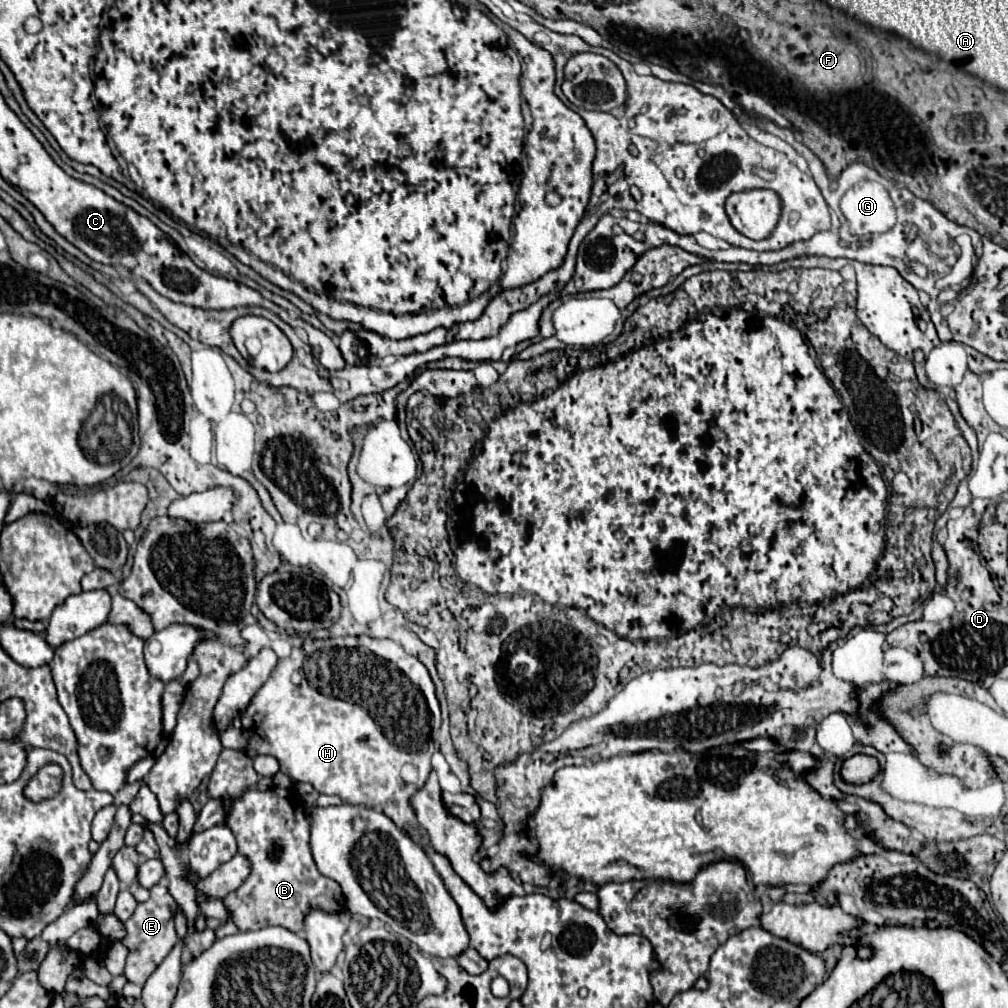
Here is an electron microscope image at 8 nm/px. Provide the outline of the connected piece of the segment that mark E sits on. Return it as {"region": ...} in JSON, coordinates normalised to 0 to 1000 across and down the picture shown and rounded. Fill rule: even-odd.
{"region":[[[156,876],[150,880],[150,890],[134,900],[134,906],[122,916],[126,928],[120,932],[120,936],[126,939],[126,955],[124,955],[124,969],[130,975],[142,977],[146,969],[156,961],[156,957],[166,949],[166,945],[172,941],[174,934],[178,932],[174,926],[172,910],[174,910],[174,892],[170,890],[164,876]]]}

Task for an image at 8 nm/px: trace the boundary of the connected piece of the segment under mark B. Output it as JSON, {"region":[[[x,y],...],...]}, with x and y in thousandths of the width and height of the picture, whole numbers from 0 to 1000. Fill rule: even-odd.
{"region":[[[277,781],[263,787],[247,783],[227,805],[225,818],[235,832],[237,846],[241,846],[251,858],[249,870],[221,892],[239,924],[279,918],[299,928],[301,912],[309,902],[322,906],[336,906],[342,902],[338,880],[330,872],[316,868],[313,860],[307,840],[309,816],[295,787],[285,787],[285,783]]]}

